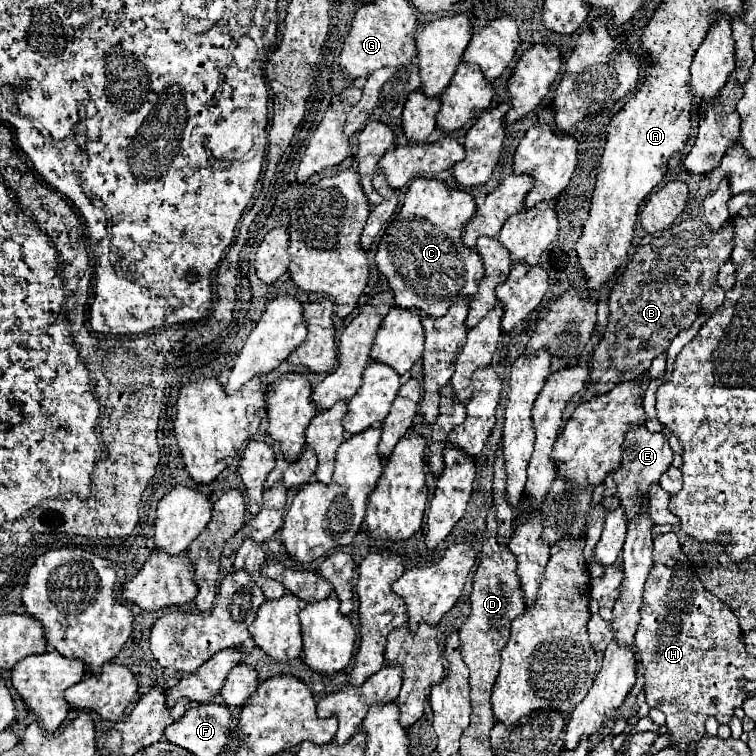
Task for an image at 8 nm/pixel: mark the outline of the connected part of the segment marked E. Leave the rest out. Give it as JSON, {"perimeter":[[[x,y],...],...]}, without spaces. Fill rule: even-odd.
{"perimeter":[[[645,426],[631,428],[625,434],[625,450],[623,450],[623,460],[621,466],[613,472],[613,480],[617,484],[617,498],[619,506],[625,512],[625,520],[631,522],[633,518],[639,518],[643,512],[647,512],[647,492],[651,484],[659,482],[661,474],[671,466],[673,460],[673,450],[663,438],[663,434],[651,434]]]}

